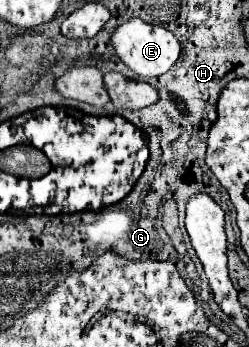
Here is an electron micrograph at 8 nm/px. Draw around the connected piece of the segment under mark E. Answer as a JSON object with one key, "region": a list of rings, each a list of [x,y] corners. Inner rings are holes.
{"region":[[[132,18],[124,22],[112,36],[112,46],[116,48],[116,54],[122,58],[122,62],[134,70],[138,76],[152,78],[152,76],[162,76],[168,72],[178,56],[180,56],[180,42],[174,38],[172,32],[168,32],[162,26],[152,26],[140,18]]]}

